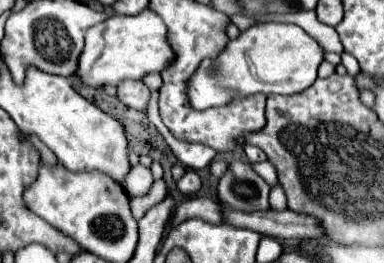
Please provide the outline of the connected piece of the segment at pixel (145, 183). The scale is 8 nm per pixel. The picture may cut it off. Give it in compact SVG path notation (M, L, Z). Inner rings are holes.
M137 164L131 168L131 174L127 176L127 192L131 196L139 196L139 194L145 194L153 184L153 176L151 176L151 170Z

